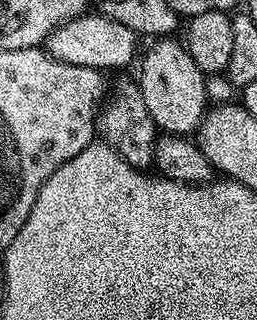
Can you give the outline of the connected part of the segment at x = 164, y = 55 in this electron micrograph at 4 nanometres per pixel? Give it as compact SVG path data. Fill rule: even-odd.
M166 36L152 43L153 47L141 64L141 83L139 89L143 96L143 104L147 104L147 112L151 112L151 120L158 131L167 134L189 136L200 127L205 119L205 82L207 76L191 60L191 56L180 41Z

